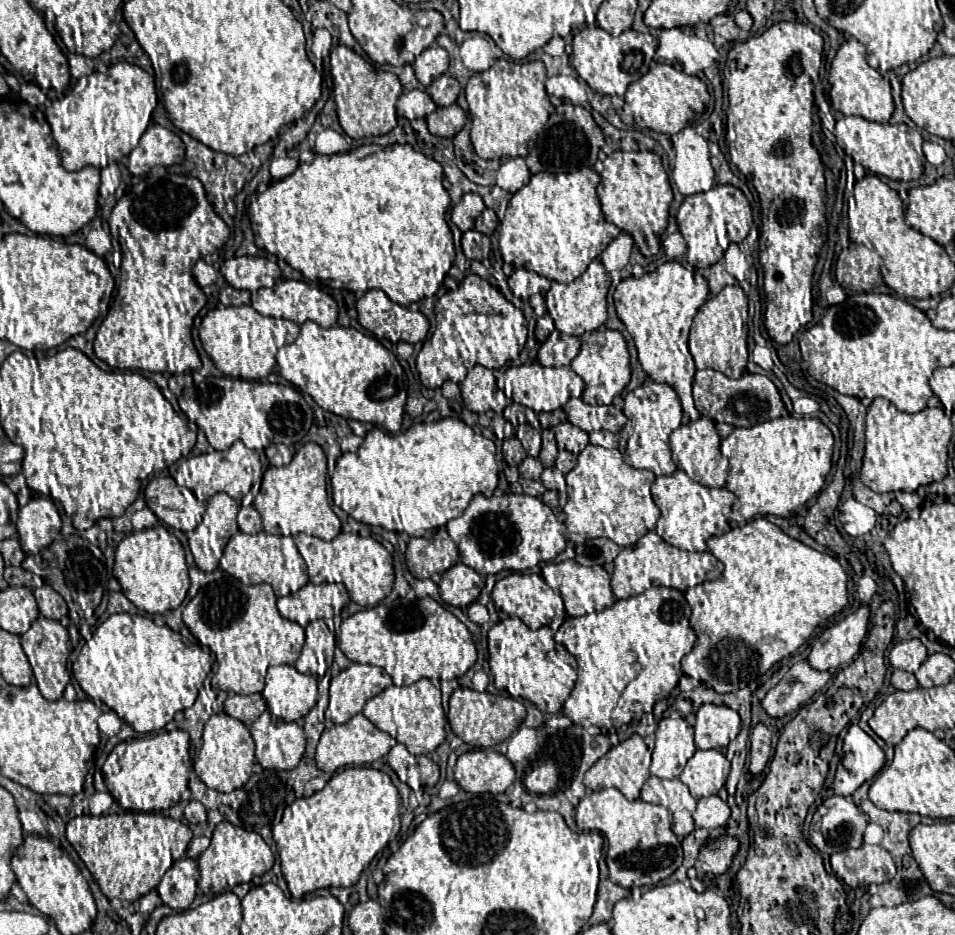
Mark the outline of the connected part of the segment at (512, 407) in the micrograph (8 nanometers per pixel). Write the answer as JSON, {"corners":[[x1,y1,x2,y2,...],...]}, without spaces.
{"corners":[[512,403,508,405,503,412,504,418,513,425,515,431,519,426,518,414,520,413,520,411,522,412,525,409,526,408,521,406,520,404]]}

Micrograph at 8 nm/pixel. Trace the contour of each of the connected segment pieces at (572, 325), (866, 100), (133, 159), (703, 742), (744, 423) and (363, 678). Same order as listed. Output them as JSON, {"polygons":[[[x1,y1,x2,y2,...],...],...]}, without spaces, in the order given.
{"polygons":[[[593,260,589,264,589,268,575,278,569,284,561,284,561,282,553,282,547,296,545,296,545,304,547,304,547,312,555,322,555,328,567,336,581,336,583,332,593,332,599,326,605,324,607,320,607,306,605,306,605,298,607,298,607,290,609,290,609,274,603,268,601,260]],[[849,38,841,44,841,48,837,50,833,62,831,62,831,70,829,70,828,80,831,84,829,92,829,100,833,109,843,112,845,116,861,116,865,120,873,120,873,122,889,122,894,112,894,102,891,95,891,81,897,78,893,70,889,70,886,74,881,75,875,68,871,68,865,60,867,50,861,42,857,42,855,38]],[[159,124,147,128,147,132,139,140,139,146,143,154,129,154,129,164,127,164,129,172,135,176,147,174,153,166,179,164,185,158,185,146,181,138]],[[703,704,695,722,695,746,701,750,725,748,741,730,741,718,735,710,721,704]],[[711,368,697,370,693,378,693,398,701,416,741,428,749,428,785,414,785,404,779,396,779,390,767,376,761,374,743,374,739,380,733,380]],[[353,662,349,668,331,678,331,698,325,712,325,727,329,729,351,720,363,710,367,700,391,684,391,676,383,668]]]}

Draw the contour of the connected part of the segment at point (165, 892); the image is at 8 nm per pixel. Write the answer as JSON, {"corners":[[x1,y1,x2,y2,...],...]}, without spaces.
{"corners":[[193,858,175,860,175,864,165,872,157,892,163,904,171,906,173,910,185,910,195,898,197,892,199,870]]}

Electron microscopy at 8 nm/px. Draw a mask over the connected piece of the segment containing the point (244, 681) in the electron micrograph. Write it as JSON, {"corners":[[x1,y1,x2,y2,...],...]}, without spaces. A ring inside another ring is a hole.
{"corners":[[225,576,219,582,211,582,203,586,195,598,183,608,183,622,191,630,191,634,215,652,217,660,217,672,211,678,213,690,225,690,225,692,235,692,235,694,255,694,263,690,263,680,267,666,279,666,279,664,295,664,295,660,301,654,301,648,305,644,305,630,291,622,281,618,277,610,277,596,271,588,271,584,251,584,243,586,237,578]]}

